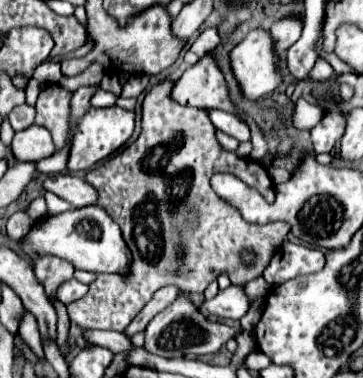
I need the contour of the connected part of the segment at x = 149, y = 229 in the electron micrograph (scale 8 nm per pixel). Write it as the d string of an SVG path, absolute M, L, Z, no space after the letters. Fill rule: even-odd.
M172 82L156 84L144 98L142 104L142 132L132 146L126 146L122 154L110 158L102 166L90 170L86 174L86 182L98 192L98 204L106 208L106 212L118 222L122 230L122 238L126 240L132 252L132 270L130 276L120 274L98 274L98 278L90 284L90 290L80 300L66 306L68 316L80 328L100 328L100 330L118 330L122 332L134 316L142 310L146 302L152 300L154 292L164 286L176 286L182 292L202 292L210 282L214 282L220 274L228 274L232 284L246 284L258 276L262 276L268 266L272 254L282 246L290 226L283 221L276 221L264 226L248 224L242 220L239 211L230 203L216 196L210 186L210 178L218 172L234 174L250 188L258 190L266 200L274 200L274 184L268 178L264 166L248 166L246 160L236 154L228 154L220 148L214 126L202 108L180 106L170 98ZM243 250L252 251L255 258L247 266L241 261Z

